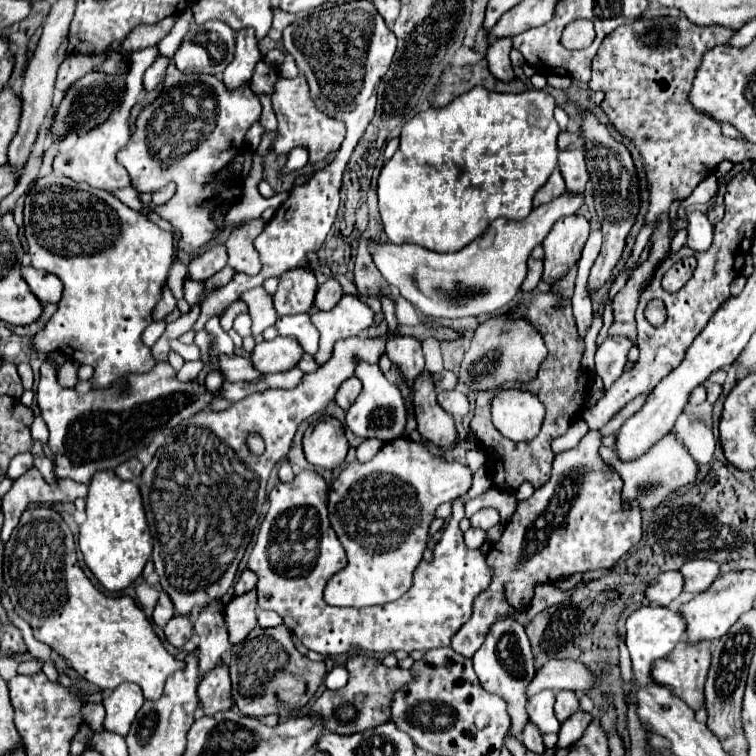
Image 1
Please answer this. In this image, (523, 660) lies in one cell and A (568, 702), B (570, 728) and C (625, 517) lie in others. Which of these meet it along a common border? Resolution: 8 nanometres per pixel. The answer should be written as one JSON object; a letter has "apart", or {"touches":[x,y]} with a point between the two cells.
{"A":"apart","B":"apart","C":{"touches":[490,628]}}

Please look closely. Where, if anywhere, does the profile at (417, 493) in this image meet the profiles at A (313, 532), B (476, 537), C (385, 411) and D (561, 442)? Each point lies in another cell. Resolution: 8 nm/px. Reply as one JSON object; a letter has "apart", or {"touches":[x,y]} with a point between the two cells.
{"A":{"touches":[346,566]},"B":"apart","C":{"touches":[392,439]},"D":"apart"}

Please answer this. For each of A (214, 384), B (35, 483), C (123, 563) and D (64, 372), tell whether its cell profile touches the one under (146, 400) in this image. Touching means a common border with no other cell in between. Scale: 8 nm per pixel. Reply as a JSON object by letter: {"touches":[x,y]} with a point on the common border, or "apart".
{"A":{"touches":[209,391]},"B":{"touches":[72,480]},"C":{"touches":[98,470]},"D":{"touches":[59,383]}}

